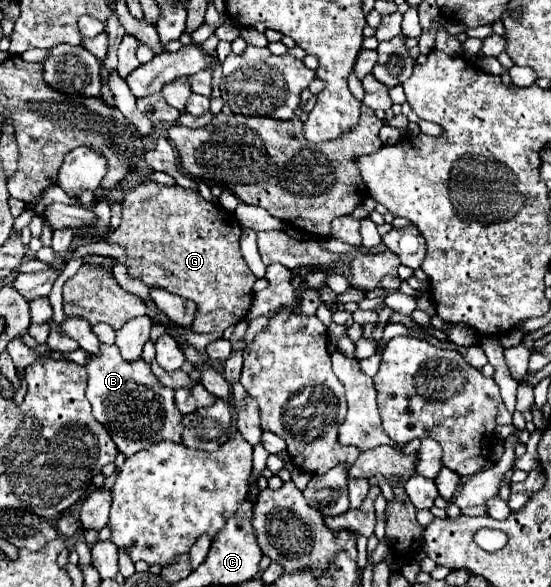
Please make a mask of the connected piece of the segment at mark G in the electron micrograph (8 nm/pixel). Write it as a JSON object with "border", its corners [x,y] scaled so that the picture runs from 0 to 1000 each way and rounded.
{"border":[[[263,310],[230,327],[223,341],[223,371],[220,382],[194,405],[198,416],[216,416],[230,426],[230,467],[252,474],[267,487],[296,491],[303,497],[325,501],[339,511],[350,511],[358,521],[354,545],[347,562],[365,566],[408,566],[416,555],[430,552],[445,542],[456,508],[459,508],[459,480],[463,470],[441,443],[434,405],[437,382],[423,361],[401,354],[390,344],[376,344],[354,324],[339,324],[328,317],[299,317],[285,310]]]}

